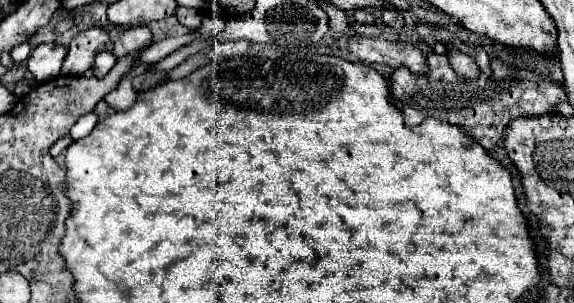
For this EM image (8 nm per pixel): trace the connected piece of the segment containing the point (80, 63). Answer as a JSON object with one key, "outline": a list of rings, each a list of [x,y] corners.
{"outline":[[[87,29],[71,39],[69,53],[63,61],[63,75],[83,75],[93,65],[93,57],[103,51],[109,35],[103,29]]]}

